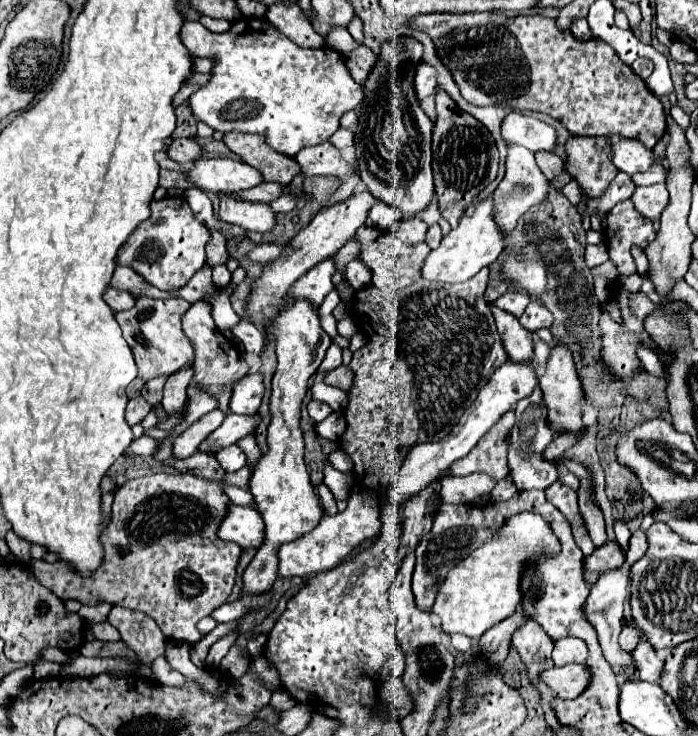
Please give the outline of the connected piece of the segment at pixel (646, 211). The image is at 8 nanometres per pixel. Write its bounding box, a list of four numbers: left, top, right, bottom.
[631,184,669,220]

